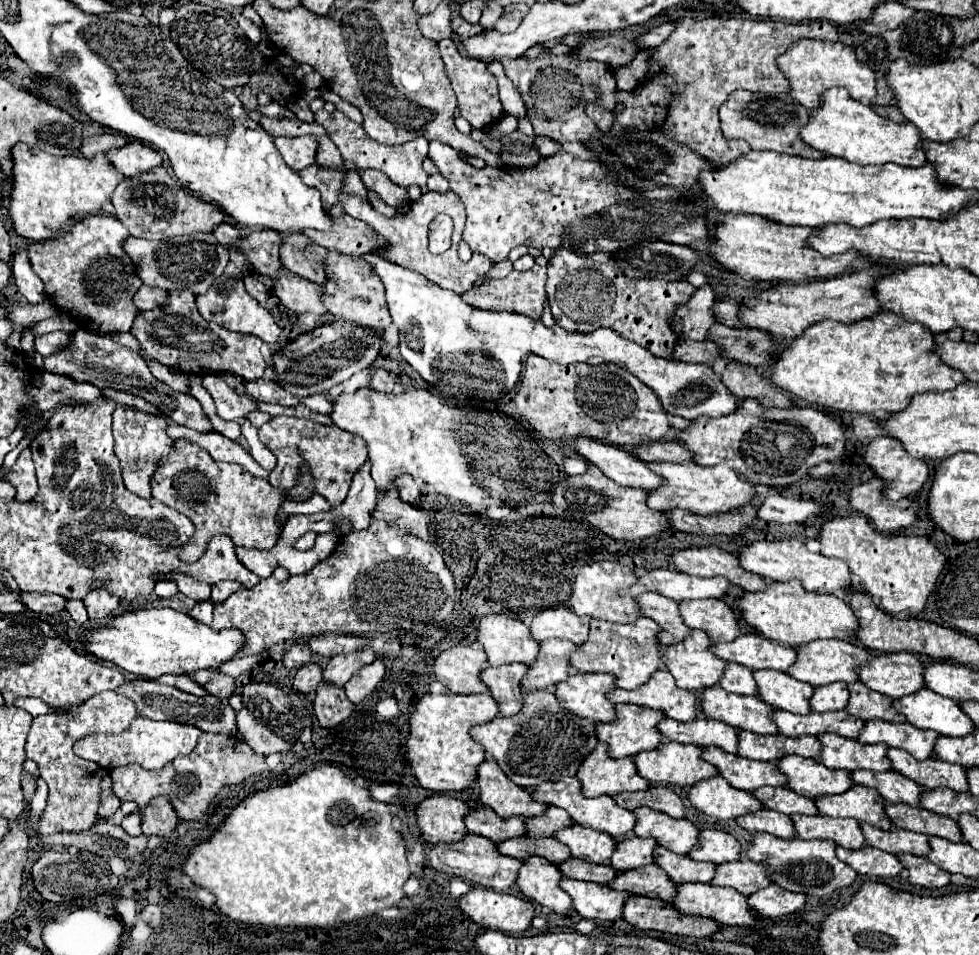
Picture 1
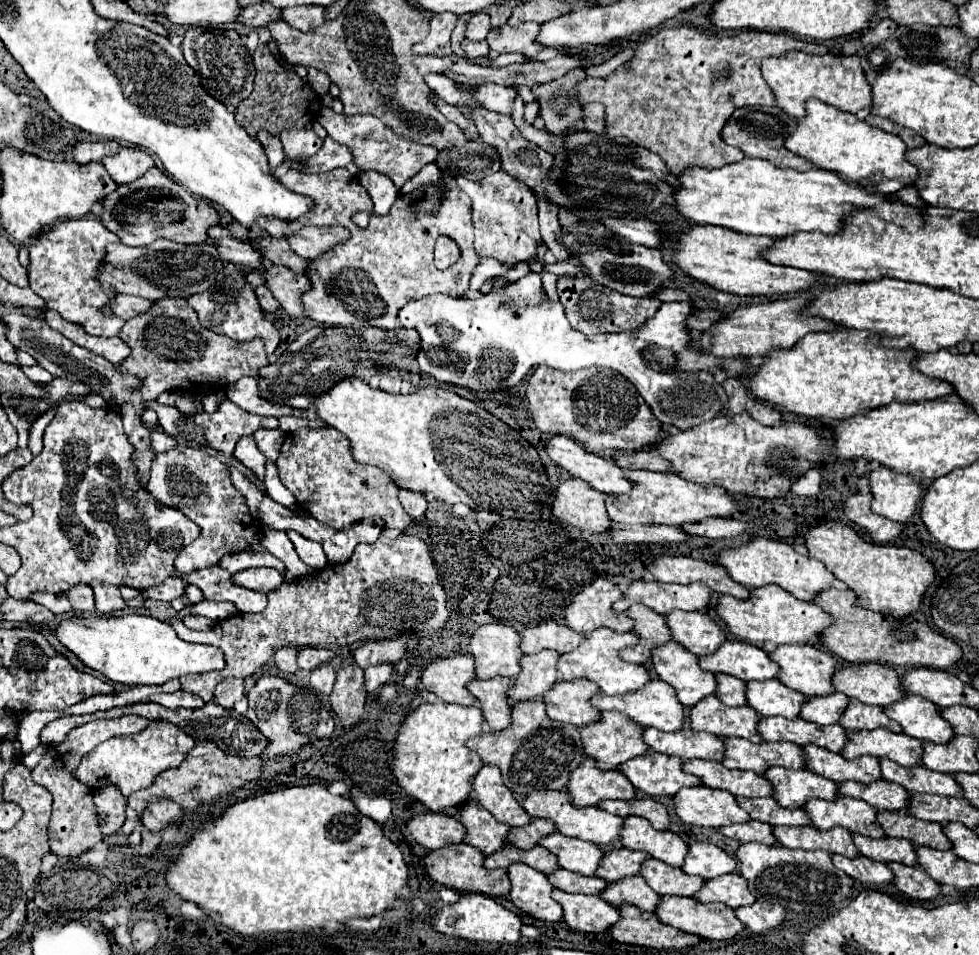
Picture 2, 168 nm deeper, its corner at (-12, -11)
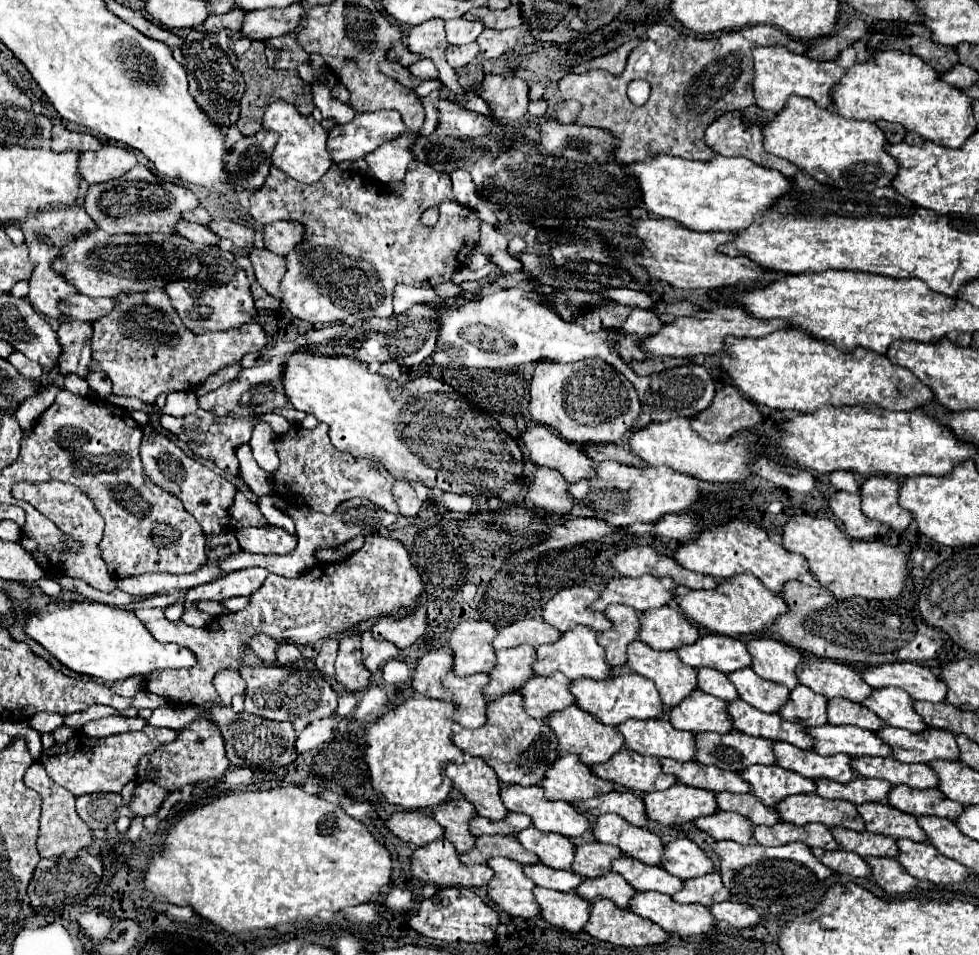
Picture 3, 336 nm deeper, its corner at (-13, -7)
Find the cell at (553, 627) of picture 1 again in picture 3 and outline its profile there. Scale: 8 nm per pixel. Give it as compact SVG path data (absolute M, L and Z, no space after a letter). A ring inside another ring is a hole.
M522 619L516 621L508 627L504 627L498 637L494 639L494 647L498 649L510 649L518 645L546 645L546 643L556 643L562 637L562 633L554 627L550 627L542 619Z

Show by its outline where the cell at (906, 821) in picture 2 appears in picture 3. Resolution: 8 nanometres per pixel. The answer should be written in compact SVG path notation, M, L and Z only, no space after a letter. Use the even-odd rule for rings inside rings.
M886 801L880 803L862 803L858 811L866 823L866 829L880 835L890 835L894 839L912 839L912 841L926 841L926 833L918 827L914 815L898 811L890 807Z

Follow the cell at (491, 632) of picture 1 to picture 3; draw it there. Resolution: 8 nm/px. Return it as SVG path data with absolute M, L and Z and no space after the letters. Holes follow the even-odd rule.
M468 619L454 629L450 651L458 677L490 673L496 667L496 651L492 647L494 635L498 635L498 629L484 620Z

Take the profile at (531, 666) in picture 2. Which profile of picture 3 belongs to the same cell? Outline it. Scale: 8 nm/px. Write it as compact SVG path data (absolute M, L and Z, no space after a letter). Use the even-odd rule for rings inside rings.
M512 647L512 649L504 649L504 651L496 651L498 657L498 665L490 671L490 683L486 685L486 695L488 697L500 697L506 693L518 693L518 689L532 677L536 677L532 663L534 663L534 647Z

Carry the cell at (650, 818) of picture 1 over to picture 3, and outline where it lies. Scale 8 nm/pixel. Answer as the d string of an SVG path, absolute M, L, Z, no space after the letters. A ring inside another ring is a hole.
M606 813L596 817L592 831L600 843L616 845L626 855L640 859L642 863L662 865L662 851L664 851L662 839L650 833L648 829L626 823L626 819L622 819L620 815Z

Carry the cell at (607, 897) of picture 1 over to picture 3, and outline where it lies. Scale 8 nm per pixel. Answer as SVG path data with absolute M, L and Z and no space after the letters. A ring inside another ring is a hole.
M536 887L536 901L542 907L542 917L560 929L566 931L582 931L590 917L590 907L586 899L576 893L558 893L554 889Z

